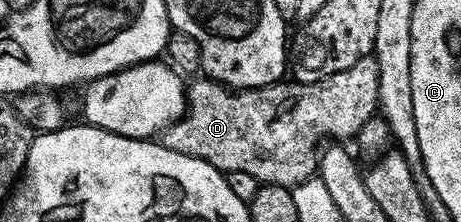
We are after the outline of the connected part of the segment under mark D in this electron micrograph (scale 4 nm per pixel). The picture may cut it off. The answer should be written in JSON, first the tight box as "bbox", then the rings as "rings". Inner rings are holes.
{"bbox":[160,54,380,189],"rings":[[[372,54],[360,58],[360,62],[348,70],[340,70],[308,84],[279,82],[263,88],[231,90],[209,78],[201,79],[189,85],[186,112],[177,122],[163,130],[160,134],[161,144],[168,150],[176,150],[176,154],[200,158],[223,174],[232,170],[252,174],[259,185],[275,184],[291,189],[311,179],[318,171],[318,157],[323,141],[329,138],[334,142],[346,142],[349,136],[350,139],[357,137],[364,122],[375,119],[378,112],[380,66]]]}

